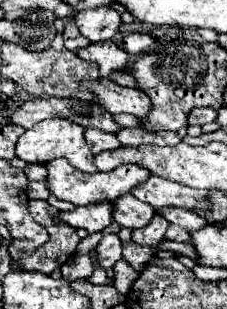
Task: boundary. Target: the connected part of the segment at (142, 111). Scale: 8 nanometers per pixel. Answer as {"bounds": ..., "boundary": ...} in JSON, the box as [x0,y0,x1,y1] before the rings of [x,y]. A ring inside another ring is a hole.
{"bounds":[81,79,153,117],"boundary":[[[95,79],[95,81],[81,81],[81,85],[89,87],[93,93],[97,93],[97,101],[103,109],[109,113],[131,113],[135,117],[147,117],[147,113],[153,109],[149,97],[145,93],[133,89],[133,87],[121,87],[111,79]]]}

